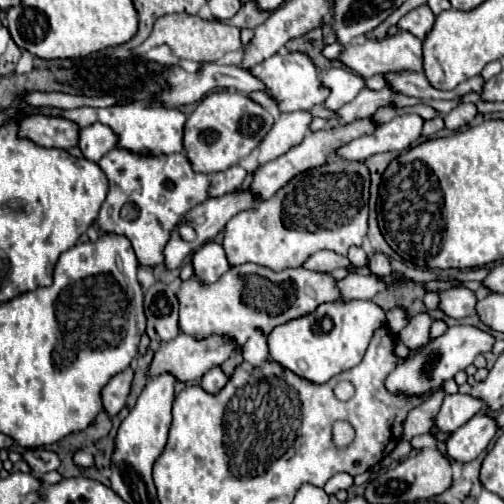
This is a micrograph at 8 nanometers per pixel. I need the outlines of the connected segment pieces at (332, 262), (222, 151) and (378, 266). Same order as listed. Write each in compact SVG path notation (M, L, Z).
M322 250L322 252L312 254L302 266L306 270L314 270L314 272L332 272L332 270L344 268L348 264L350 264L350 260L346 256L338 256L338 254L330 252L330 250Z
M236 90L212 92L198 102L196 110L186 120L184 150L196 172L220 172L246 158L266 138L272 126L274 118L270 116L270 112L254 102L248 94Z
M374 254L372 258L370 258L370 264L368 264L368 268L374 272L374 274L390 274L392 272L392 266L390 266L390 258L388 256L384 256L384 254Z

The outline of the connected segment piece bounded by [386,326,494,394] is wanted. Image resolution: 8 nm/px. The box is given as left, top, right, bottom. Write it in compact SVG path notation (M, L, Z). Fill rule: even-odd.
M452 326L444 336L426 344L412 360L406 358L398 368L386 378L386 388L390 392L422 394L426 390L436 390L444 380L454 378L456 372L466 370L478 354L490 352L494 346L494 336L476 326Z

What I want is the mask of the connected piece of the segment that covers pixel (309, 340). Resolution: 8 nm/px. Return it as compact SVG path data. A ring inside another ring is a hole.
M372 300L324 302L314 312L292 318L268 334L270 358L280 362L284 368L290 368L294 374L322 384L332 376L354 368L362 360L374 330L382 324L386 324L386 314Z

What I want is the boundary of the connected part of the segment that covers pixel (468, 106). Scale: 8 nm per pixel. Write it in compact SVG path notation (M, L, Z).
M460 102L460 104L444 118L446 128L448 128L448 130L458 130L458 128L468 126L468 124L474 120L476 112L478 112L478 110L476 110L476 106L474 106L472 102Z

